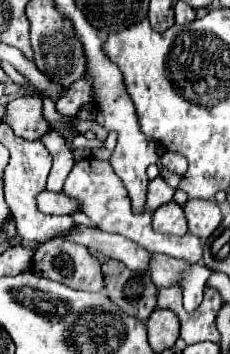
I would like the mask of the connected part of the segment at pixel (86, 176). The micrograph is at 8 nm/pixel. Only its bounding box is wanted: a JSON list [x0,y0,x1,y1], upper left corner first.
[63,158,203,262]

